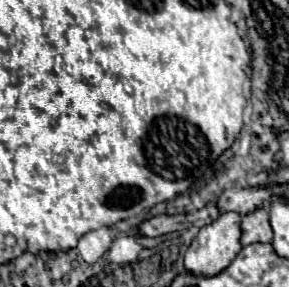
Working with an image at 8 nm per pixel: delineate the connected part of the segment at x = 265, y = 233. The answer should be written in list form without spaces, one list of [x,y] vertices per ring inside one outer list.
[[[255,209],[249,215],[243,215],[241,219],[241,243],[251,245],[251,243],[269,243],[273,237],[271,225],[269,225],[269,215],[265,209]]]

